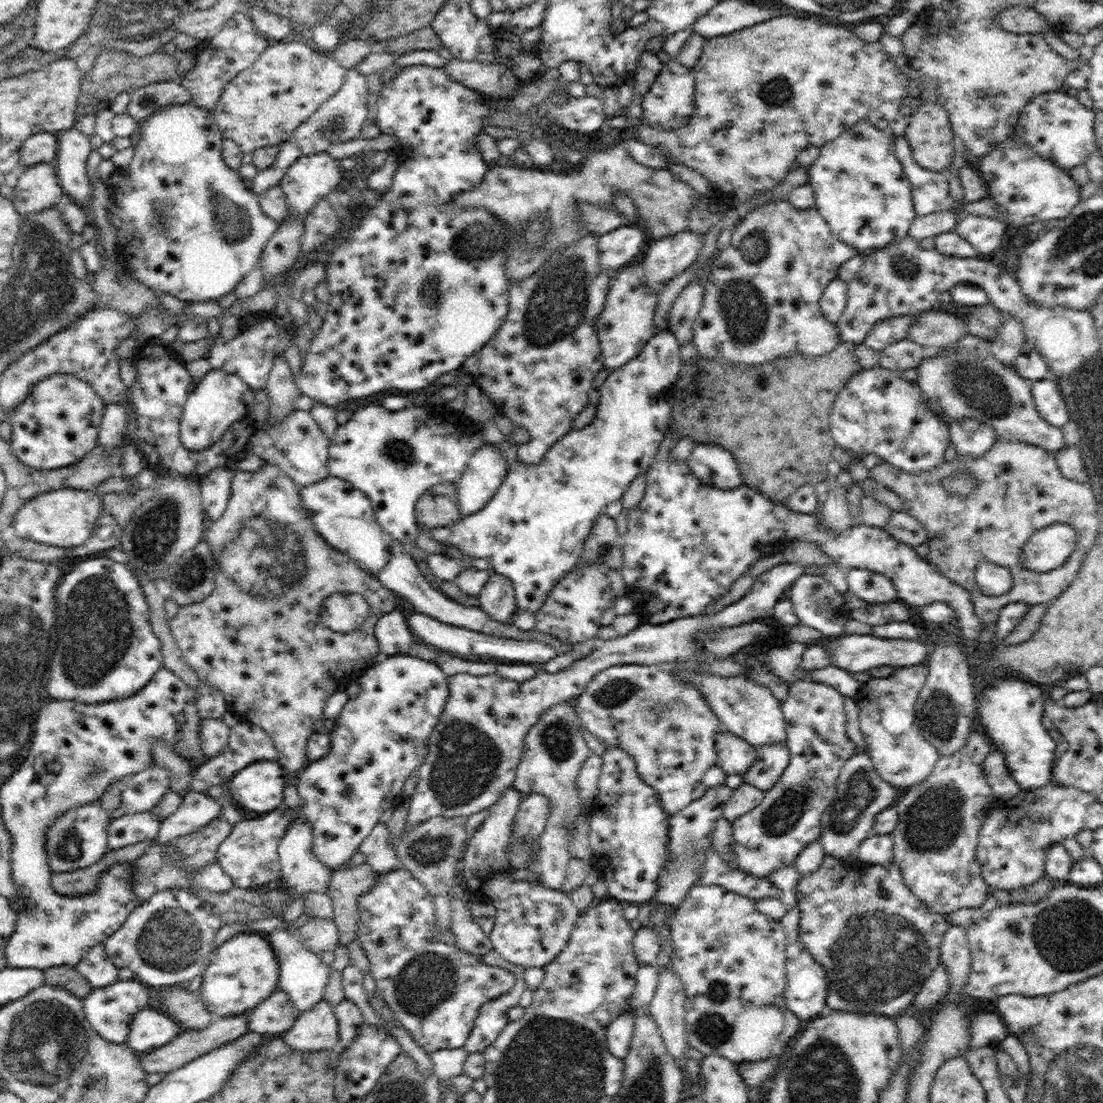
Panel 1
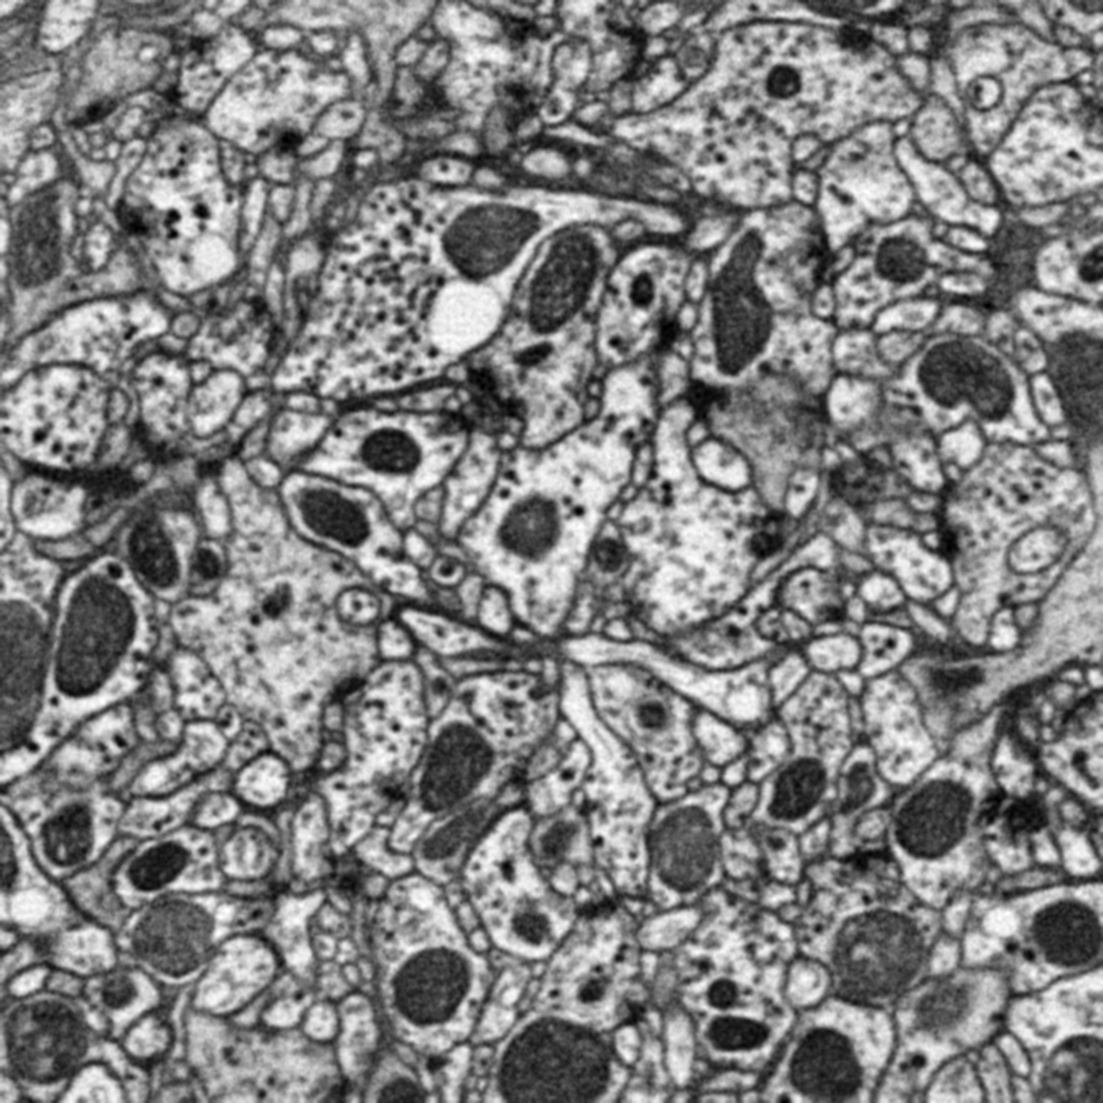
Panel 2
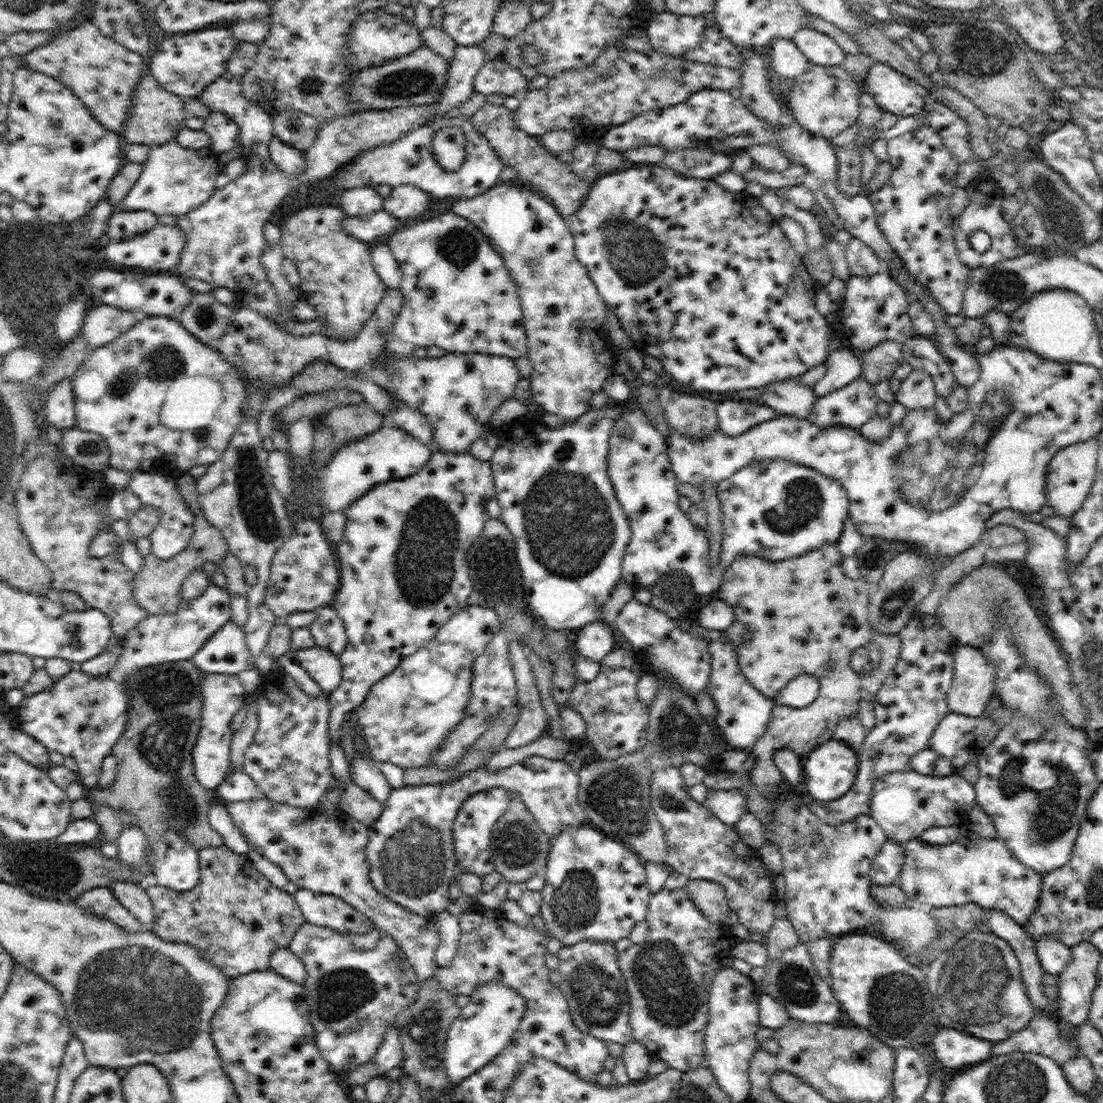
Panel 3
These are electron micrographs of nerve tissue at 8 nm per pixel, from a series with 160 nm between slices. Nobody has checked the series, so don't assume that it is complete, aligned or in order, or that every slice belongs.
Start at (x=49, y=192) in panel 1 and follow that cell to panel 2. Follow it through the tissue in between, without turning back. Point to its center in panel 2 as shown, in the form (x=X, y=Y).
(x=40, y=168)

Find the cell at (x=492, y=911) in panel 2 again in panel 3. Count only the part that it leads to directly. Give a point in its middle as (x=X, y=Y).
(x=595, y=889)

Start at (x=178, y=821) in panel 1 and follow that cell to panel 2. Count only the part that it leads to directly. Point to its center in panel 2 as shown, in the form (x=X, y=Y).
(x=216, y=809)

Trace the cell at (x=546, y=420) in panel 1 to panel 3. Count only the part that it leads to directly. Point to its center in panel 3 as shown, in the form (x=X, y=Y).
(x=564, y=320)

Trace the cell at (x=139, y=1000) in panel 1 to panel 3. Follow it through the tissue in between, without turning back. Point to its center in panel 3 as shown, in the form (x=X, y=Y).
(x=979, y=987)

